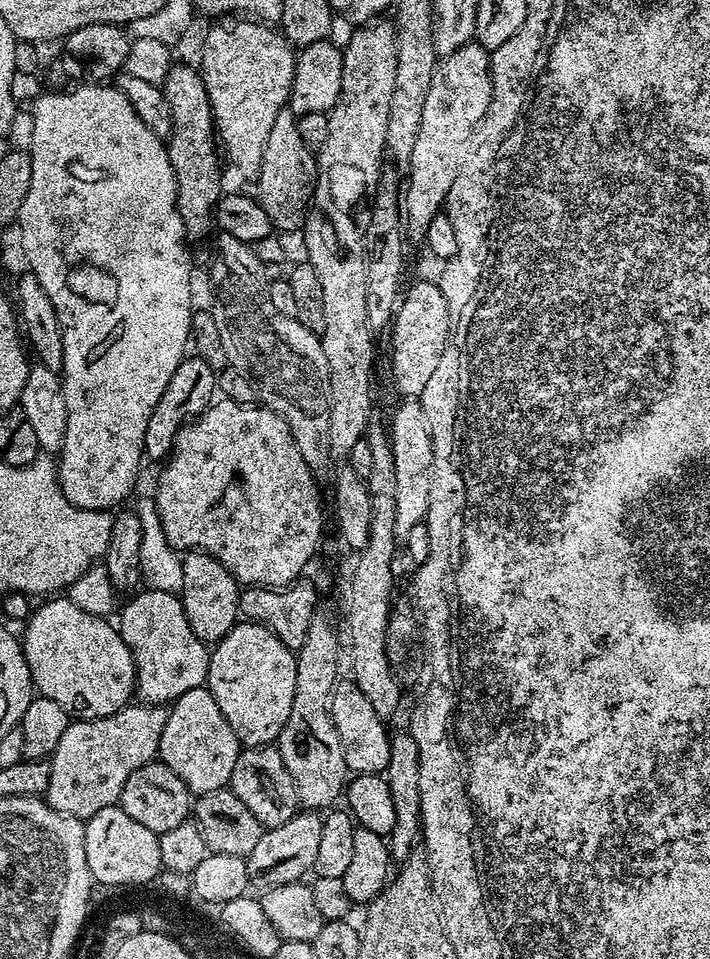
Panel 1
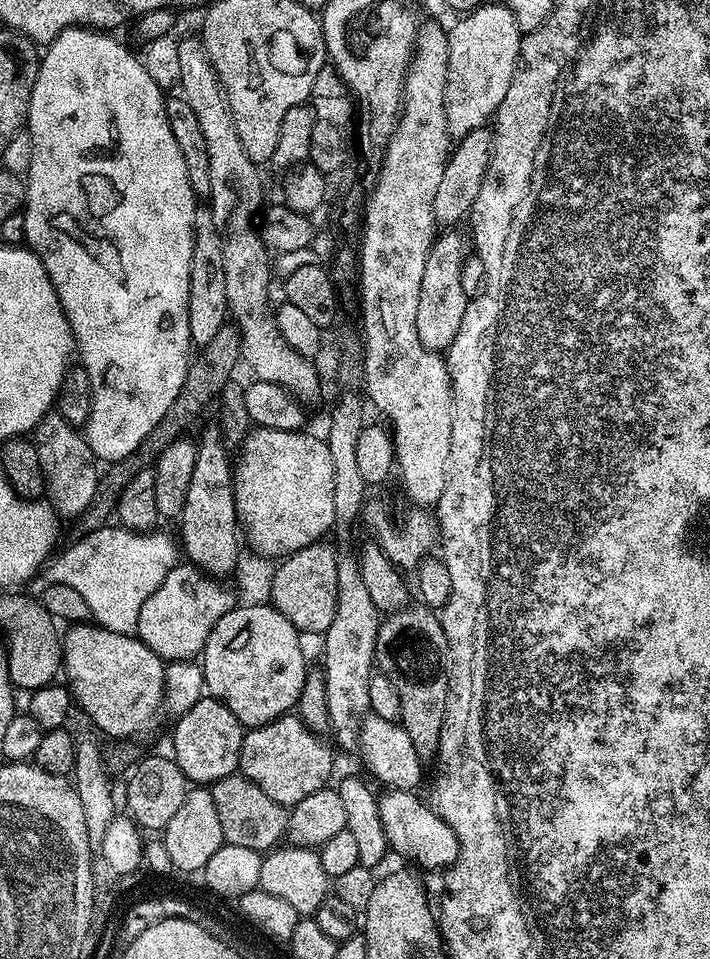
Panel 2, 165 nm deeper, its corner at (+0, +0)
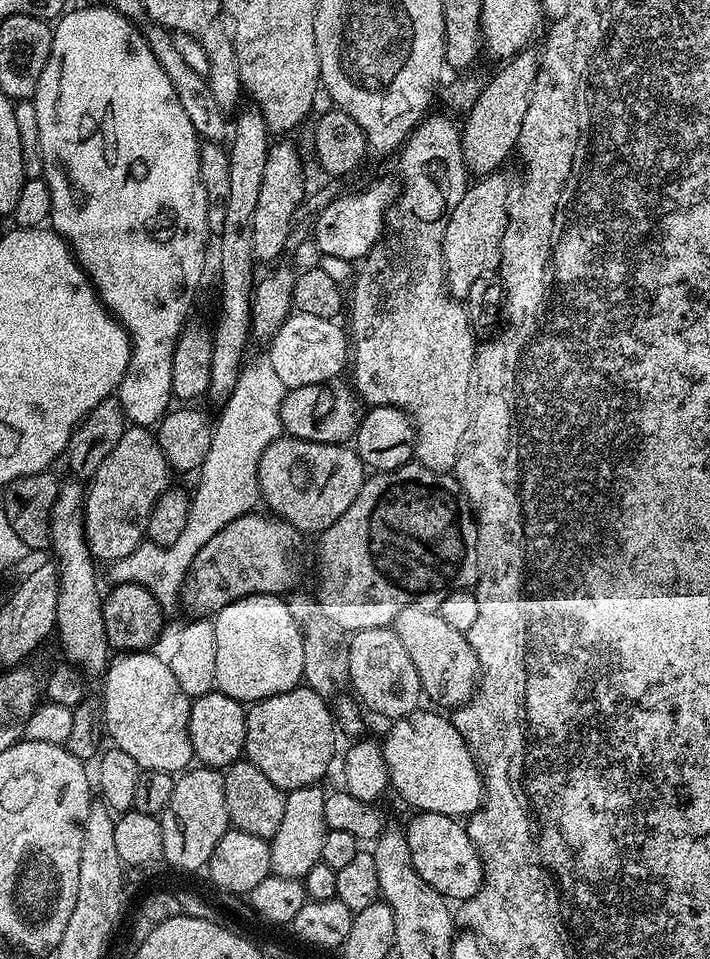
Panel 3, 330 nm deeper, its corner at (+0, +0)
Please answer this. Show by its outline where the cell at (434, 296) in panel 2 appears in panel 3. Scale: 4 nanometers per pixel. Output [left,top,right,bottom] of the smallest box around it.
[444,171,508,301]

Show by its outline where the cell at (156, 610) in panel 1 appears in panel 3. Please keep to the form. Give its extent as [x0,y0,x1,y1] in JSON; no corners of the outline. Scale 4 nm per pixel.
[179,515,293,618]

